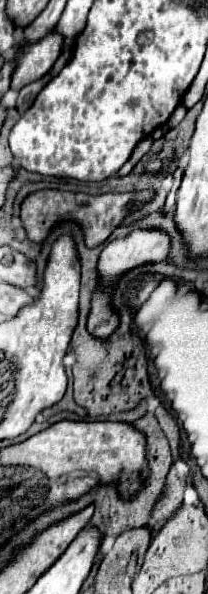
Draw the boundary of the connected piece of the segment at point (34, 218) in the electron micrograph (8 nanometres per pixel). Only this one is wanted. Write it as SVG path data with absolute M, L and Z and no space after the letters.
M39 191L29 195L21 205L21 221L27 231L27 237L33 243L43 243L47 239L49 229L59 221L75 221L81 231L85 245L89 249L103 245L113 229L121 225L121 221L131 213L137 211L141 205L153 199L151 191L131 191L131 193L105 193L105 195L85 195L85 193L69 193L69 191Z

